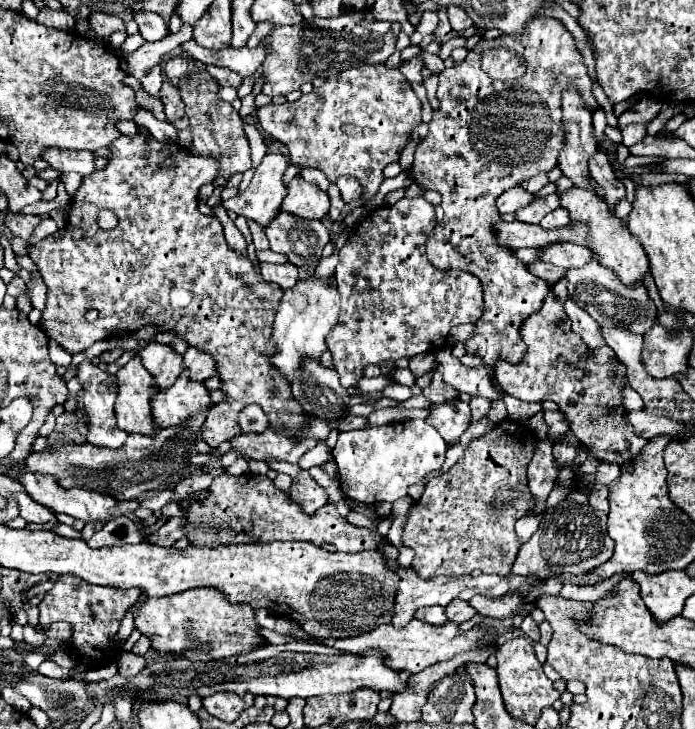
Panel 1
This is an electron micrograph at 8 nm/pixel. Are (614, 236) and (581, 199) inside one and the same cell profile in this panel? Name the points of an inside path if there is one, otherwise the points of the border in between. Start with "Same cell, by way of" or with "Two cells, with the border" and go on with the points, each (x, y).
Same cell, by way of (599, 218), (585, 211)

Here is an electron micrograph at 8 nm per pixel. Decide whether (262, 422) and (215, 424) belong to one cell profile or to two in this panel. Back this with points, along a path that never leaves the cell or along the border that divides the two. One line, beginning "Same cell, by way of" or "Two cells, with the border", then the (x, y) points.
Two cells, with the border (243, 433), (243, 430), (241, 430), (241, 427), (238, 423), (238, 415), (239, 412), (241, 412), (241, 410), (243, 410), (243, 408), (246, 405)

